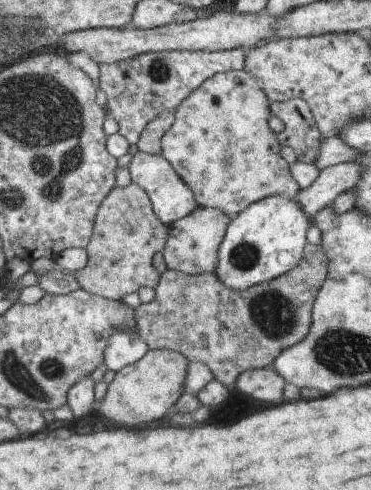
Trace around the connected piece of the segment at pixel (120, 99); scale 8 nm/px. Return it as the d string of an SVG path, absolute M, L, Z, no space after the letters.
M235 48L232 50L219 50L216 52L192 52L191 50L175 50L172 52L147 52L144 54L136 55L128 60L123 60L114 64L105 63L99 64L100 70L100 87L103 96L105 97L105 105L109 109L109 116L115 119L119 125L119 133L126 137L129 140L129 146L131 151L131 146L137 146L139 140L141 139L141 135L147 124L150 124L151 121L155 119L155 117L159 116L160 113L167 113L171 111L175 111L181 104L182 101L188 98L194 90L196 90L206 79L209 79L211 76L221 72L228 72L231 70L245 70L246 69L246 54L247 50L243 48Z

